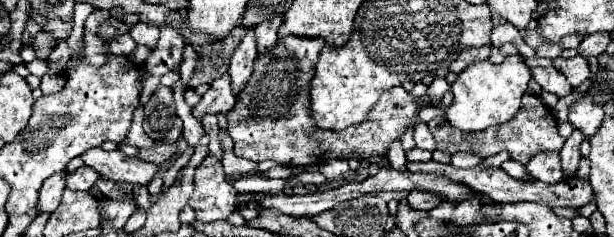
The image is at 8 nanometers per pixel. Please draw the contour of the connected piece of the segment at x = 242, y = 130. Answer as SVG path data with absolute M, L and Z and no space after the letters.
M281 36L269 52L257 54L253 62L253 74L243 86L239 100L227 114L227 132L233 138L233 150L253 162L275 160L285 166L311 166L323 164L331 158L369 158L387 156L389 146L401 140L405 130L411 126L417 112L423 108L419 98L411 96L405 88L397 86L381 94L377 106L369 112L369 118L361 126L349 126L345 132L317 128L311 116L309 84L315 76L315 64L319 50L323 48L321 38Z

